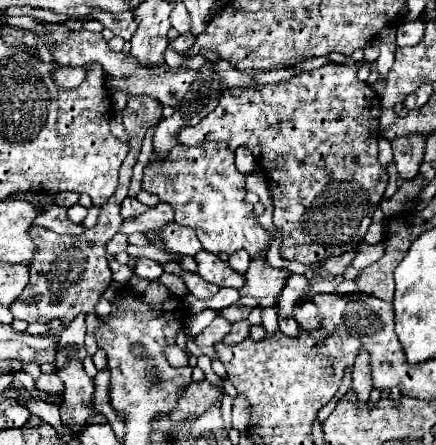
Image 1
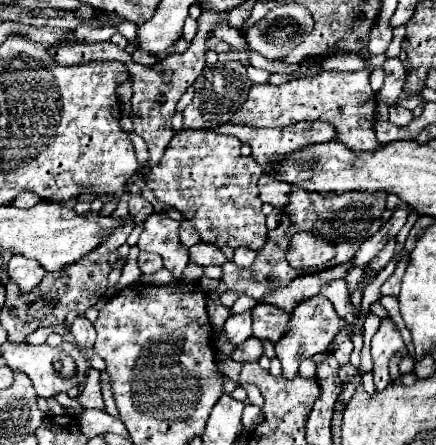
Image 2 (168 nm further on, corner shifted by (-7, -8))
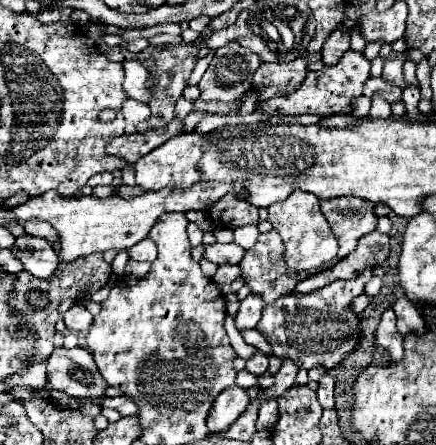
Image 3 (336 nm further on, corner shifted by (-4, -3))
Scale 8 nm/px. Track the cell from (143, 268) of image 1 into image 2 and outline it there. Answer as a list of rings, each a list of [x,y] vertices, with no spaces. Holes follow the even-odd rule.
[[[140,252],[140,256],[138,256],[138,268],[142,270],[142,274],[152,274],[152,272],[156,272],[156,270],[162,268],[162,260],[154,252]]]

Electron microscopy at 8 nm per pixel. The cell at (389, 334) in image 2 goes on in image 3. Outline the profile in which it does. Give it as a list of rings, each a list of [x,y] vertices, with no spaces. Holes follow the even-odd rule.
[[[385,309],[381,315],[381,321],[375,331],[375,343],[377,347],[385,349],[385,353],[393,363],[399,363],[403,359],[403,339],[397,333],[395,313],[391,309]]]

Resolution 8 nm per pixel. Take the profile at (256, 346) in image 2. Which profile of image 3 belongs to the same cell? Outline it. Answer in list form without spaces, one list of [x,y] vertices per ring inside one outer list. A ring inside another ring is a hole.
[[[257,349],[257,351],[253,353],[253,357],[247,359],[245,369],[247,369],[249,373],[253,373],[253,375],[263,375],[263,373],[267,371],[267,355]]]

